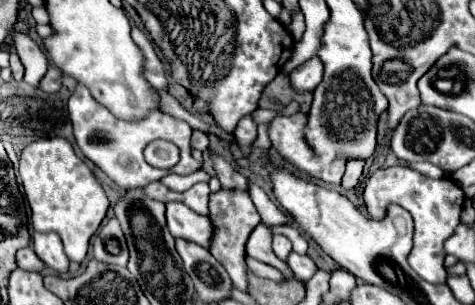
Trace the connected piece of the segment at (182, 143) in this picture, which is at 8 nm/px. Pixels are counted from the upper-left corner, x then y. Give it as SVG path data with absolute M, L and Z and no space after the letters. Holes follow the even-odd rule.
M76 86L74 94L68 100L68 114L70 114L70 122L74 128L74 136L76 136L76 144L82 150L82 154L92 160L100 170L106 172L108 178L112 178L122 190L124 188L132 188L134 178L162 178L166 174L192 174L200 168L200 162L196 162L190 154L190 134L192 128L182 122L176 120L168 114L162 112L152 112L148 116L144 116L142 120L120 120L116 118L108 108L100 106L92 96L90 90L86 86ZM152 140L168 140L172 144L176 144L180 148L180 162L176 164L176 168L170 170L160 170L150 166L144 160L144 148L152 142Z

